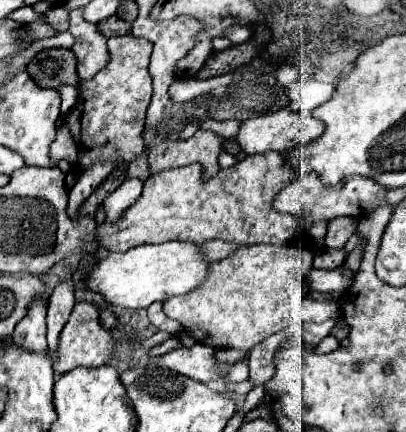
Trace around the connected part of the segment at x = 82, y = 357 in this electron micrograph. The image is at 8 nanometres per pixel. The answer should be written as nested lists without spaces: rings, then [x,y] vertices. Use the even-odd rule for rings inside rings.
[[[76,303],[74,311],[70,315],[70,321],[66,323],[64,331],[60,333],[58,355],[52,357],[52,365],[54,365],[56,375],[64,375],[64,373],[72,371],[74,367],[100,367],[100,365],[106,365],[112,353],[114,353],[114,339],[100,325],[98,309],[94,309],[92,303]]]

